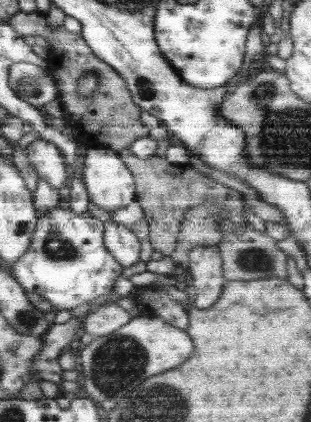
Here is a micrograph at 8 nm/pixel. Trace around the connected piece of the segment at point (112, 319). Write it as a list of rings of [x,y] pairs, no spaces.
[[[107,303],[101,308],[90,311],[84,318],[82,326],[84,332],[94,336],[94,338],[110,335],[127,325],[137,315],[132,315],[132,311],[126,311],[116,304]]]

